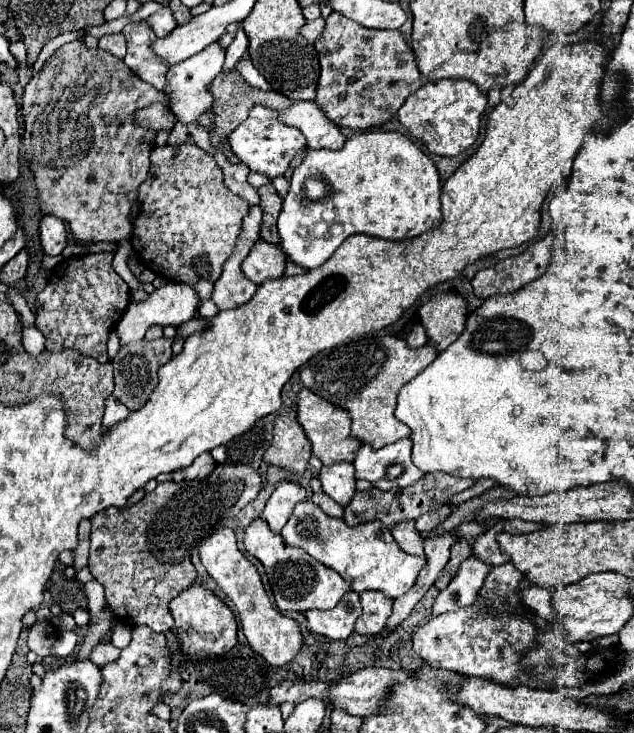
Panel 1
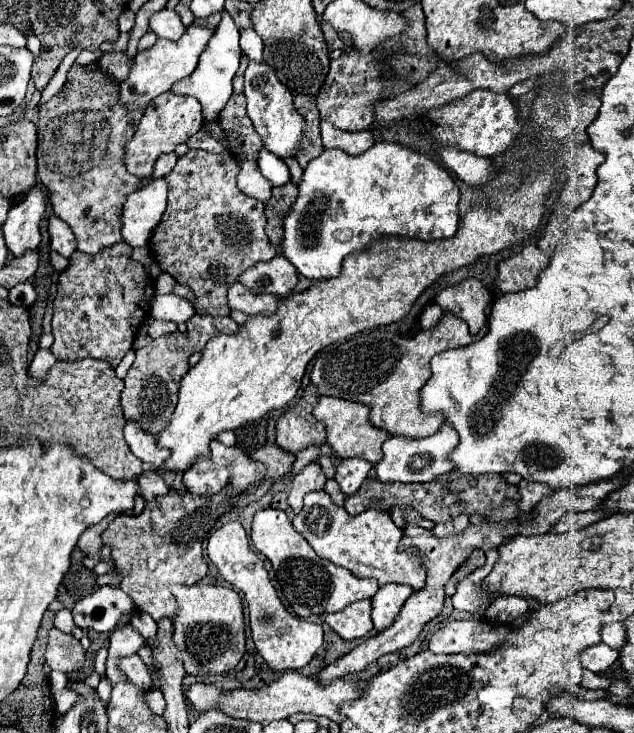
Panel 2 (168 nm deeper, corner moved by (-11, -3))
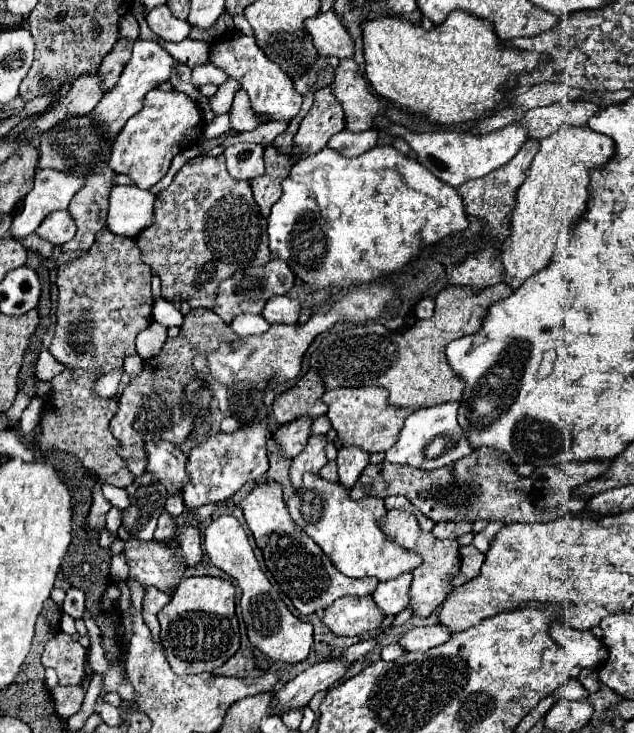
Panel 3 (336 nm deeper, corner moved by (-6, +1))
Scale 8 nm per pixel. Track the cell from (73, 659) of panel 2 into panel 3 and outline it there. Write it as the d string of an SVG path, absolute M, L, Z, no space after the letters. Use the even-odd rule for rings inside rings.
M57 633L51 641L45 643L41 663L43 667L57 671L59 683L79 685L85 671L85 647L73 641L67 633Z

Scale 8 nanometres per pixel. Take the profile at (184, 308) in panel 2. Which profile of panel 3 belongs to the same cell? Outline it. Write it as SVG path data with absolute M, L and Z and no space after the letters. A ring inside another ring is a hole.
M163 297L155 299L155 303L153 303L153 319L165 327L171 327L171 325L181 327L181 323L183 323L183 315L177 309L177 305Z

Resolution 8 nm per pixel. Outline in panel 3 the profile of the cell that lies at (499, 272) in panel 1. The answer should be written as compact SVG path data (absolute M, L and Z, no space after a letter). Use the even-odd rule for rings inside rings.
M561 125L551 137L539 143L541 163L537 157L531 163L525 183L517 193L517 205L511 219L511 235L501 249L501 263L505 267L503 283L517 289L527 277L549 265L555 237L559 231L569 231L587 207L589 169L603 165L613 157L613 141L607 135L599 135L587 125L571 127Z

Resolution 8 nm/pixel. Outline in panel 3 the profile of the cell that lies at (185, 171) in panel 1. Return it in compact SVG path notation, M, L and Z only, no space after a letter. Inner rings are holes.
M199 155L189 159L173 177L171 185L157 195L155 221L143 233L139 233L137 247L143 253L143 261L161 277L163 297L179 303L191 299L191 291L213 291L215 295L223 279L241 269L265 265L271 257L265 229L267 219L263 219L259 213L259 205L253 199L249 183L237 181L227 173L223 155Z

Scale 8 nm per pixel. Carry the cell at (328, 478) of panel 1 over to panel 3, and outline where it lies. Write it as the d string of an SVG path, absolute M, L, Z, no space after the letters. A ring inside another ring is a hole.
M341 447L337 453L337 467L339 467L341 485L351 489L367 465L369 465L367 451L357 449L357 447Z

